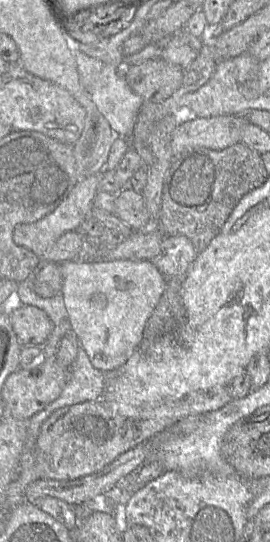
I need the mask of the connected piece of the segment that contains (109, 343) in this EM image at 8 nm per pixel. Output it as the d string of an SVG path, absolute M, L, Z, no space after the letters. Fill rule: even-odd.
M150 260L79 261L60 264L63 278L61 294L73 333L91 364L103 375L119 368L138 348L144 327L166 286L166 277Z

